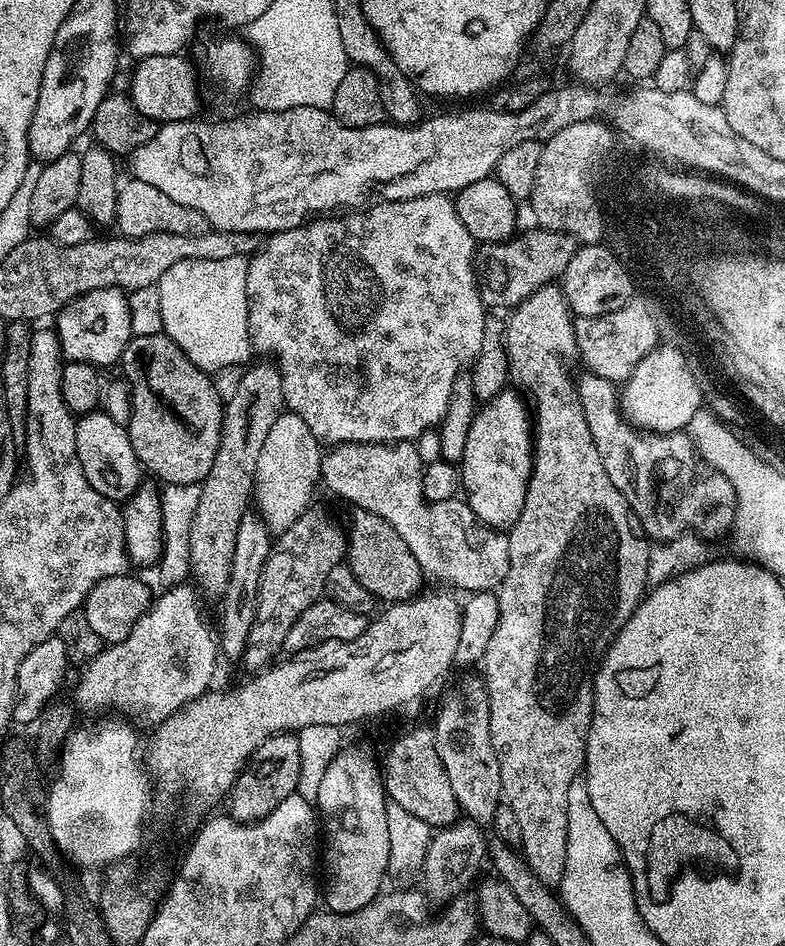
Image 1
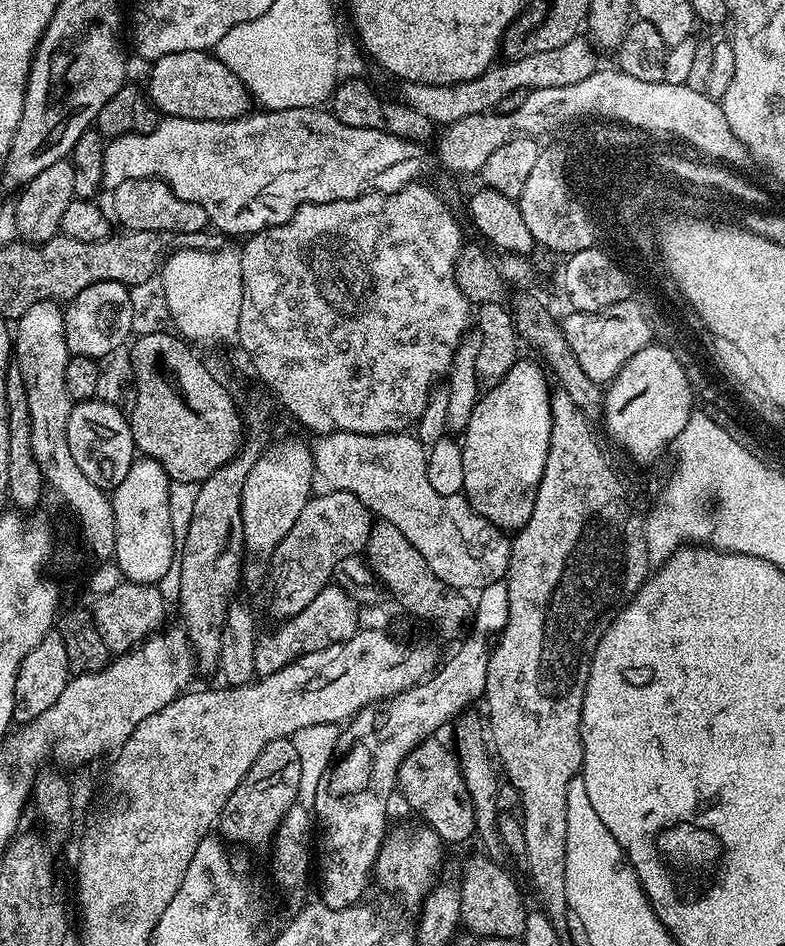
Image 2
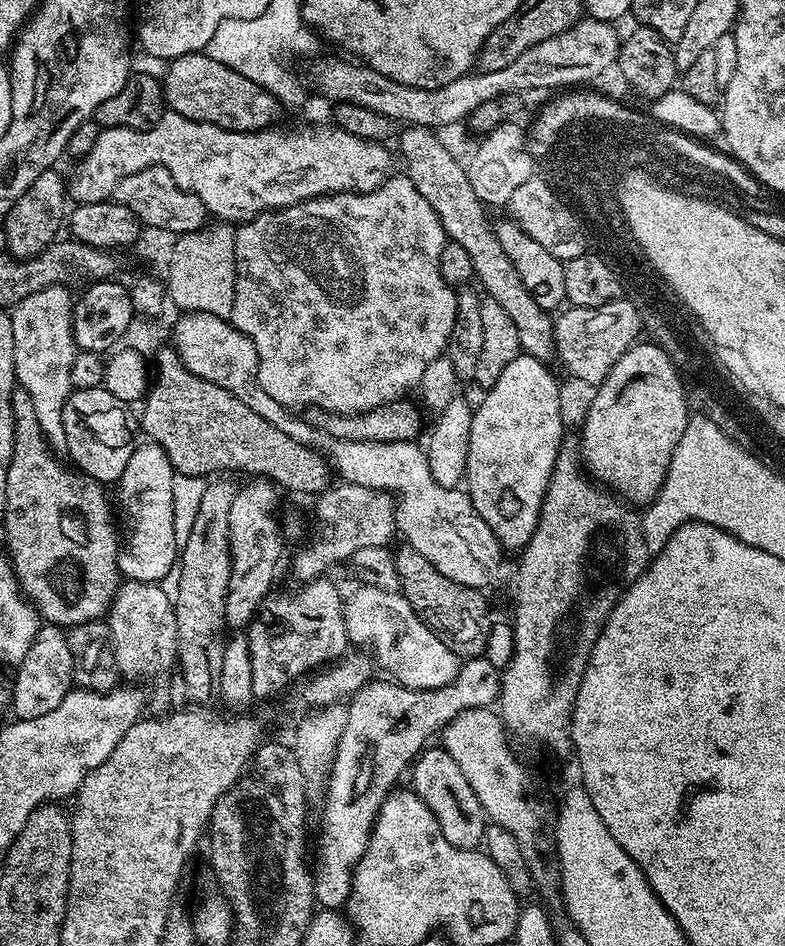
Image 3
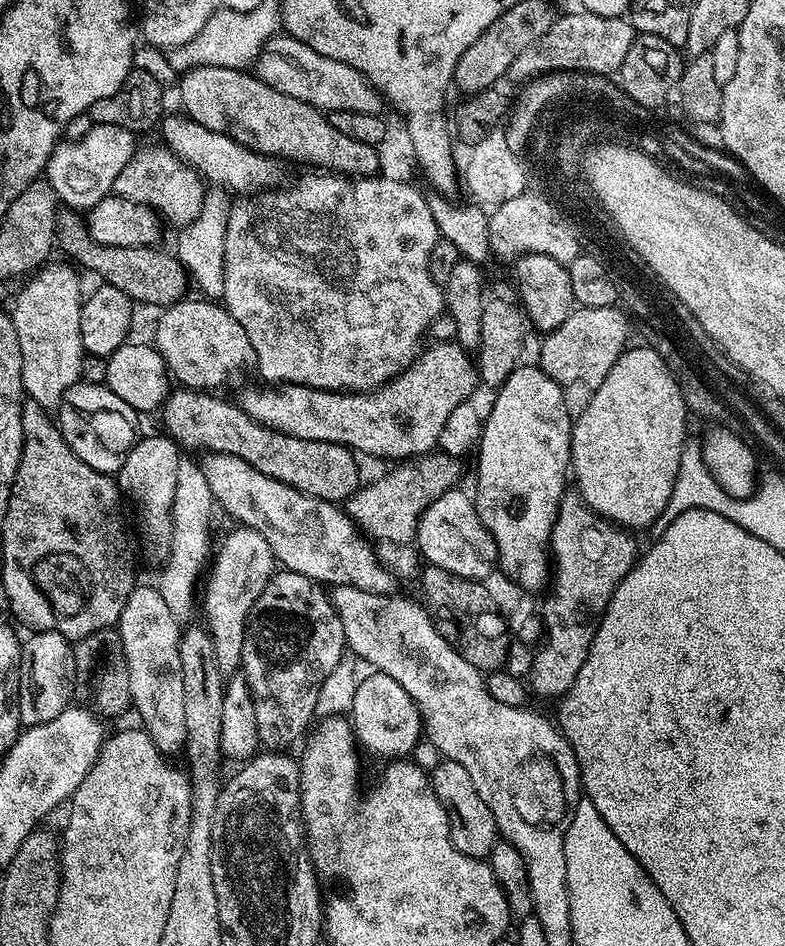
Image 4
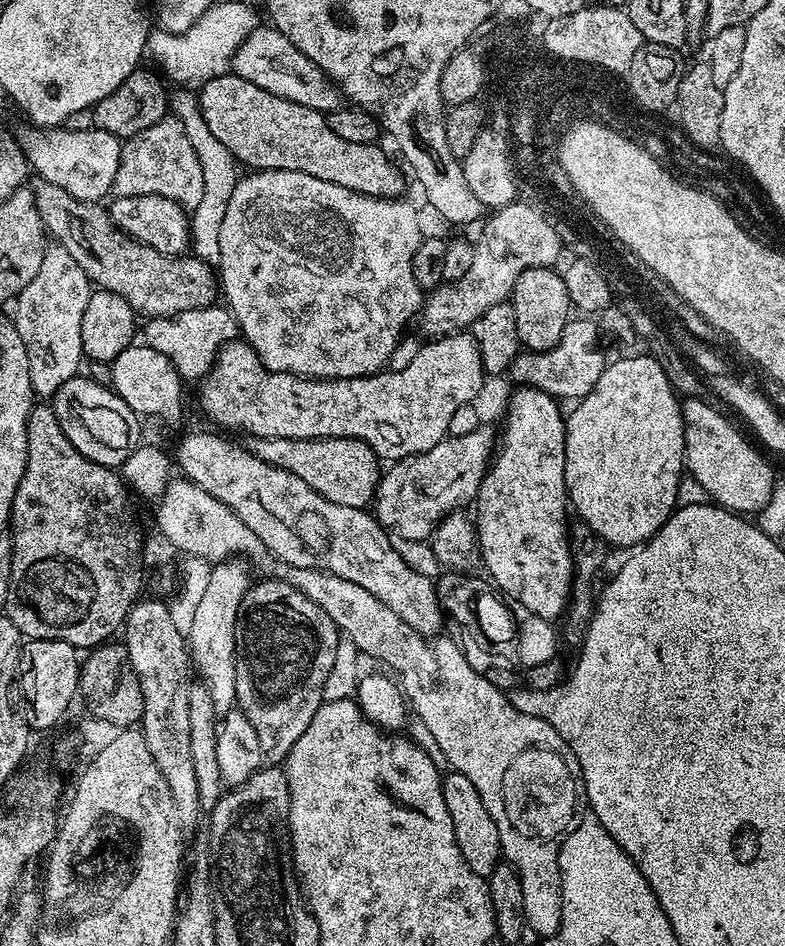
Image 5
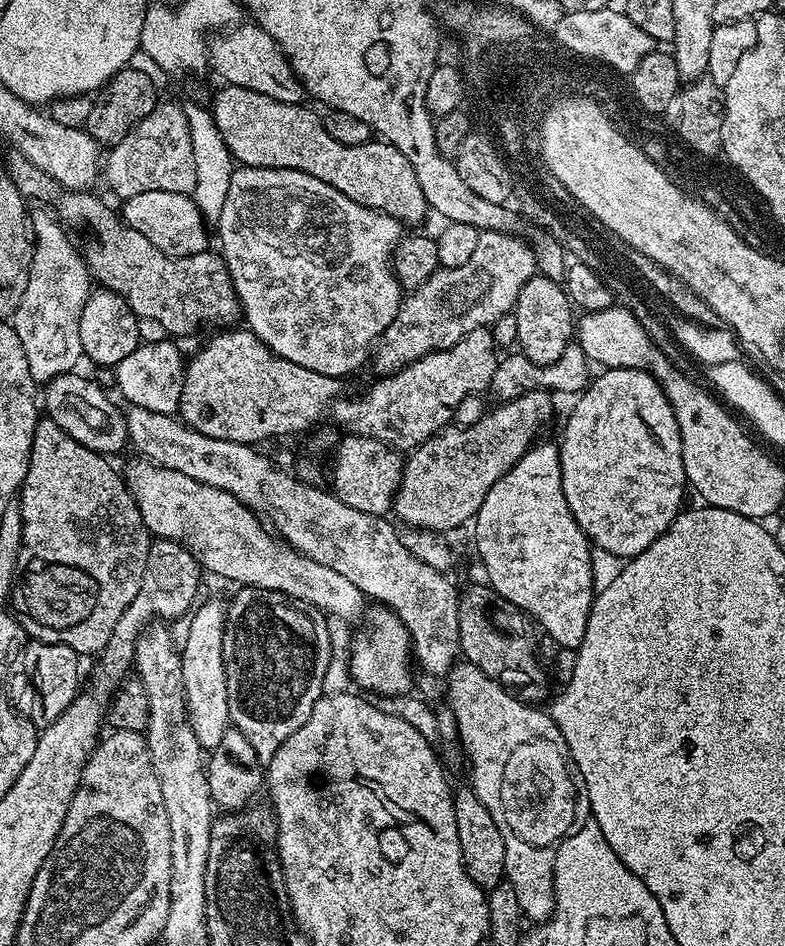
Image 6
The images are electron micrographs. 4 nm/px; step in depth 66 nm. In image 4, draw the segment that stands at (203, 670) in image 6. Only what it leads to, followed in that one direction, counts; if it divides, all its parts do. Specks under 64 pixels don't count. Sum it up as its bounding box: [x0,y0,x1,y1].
[203,526,274,674]

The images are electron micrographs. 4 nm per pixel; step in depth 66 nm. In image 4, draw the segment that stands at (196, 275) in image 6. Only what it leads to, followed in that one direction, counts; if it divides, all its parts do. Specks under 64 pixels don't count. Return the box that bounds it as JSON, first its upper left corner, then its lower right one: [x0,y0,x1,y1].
[56,210,190,306]

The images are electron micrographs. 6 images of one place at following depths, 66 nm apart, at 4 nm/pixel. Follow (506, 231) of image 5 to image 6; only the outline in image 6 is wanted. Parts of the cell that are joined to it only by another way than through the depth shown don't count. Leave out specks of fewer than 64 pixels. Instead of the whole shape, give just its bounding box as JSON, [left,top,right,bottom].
[370,232,537,374]

